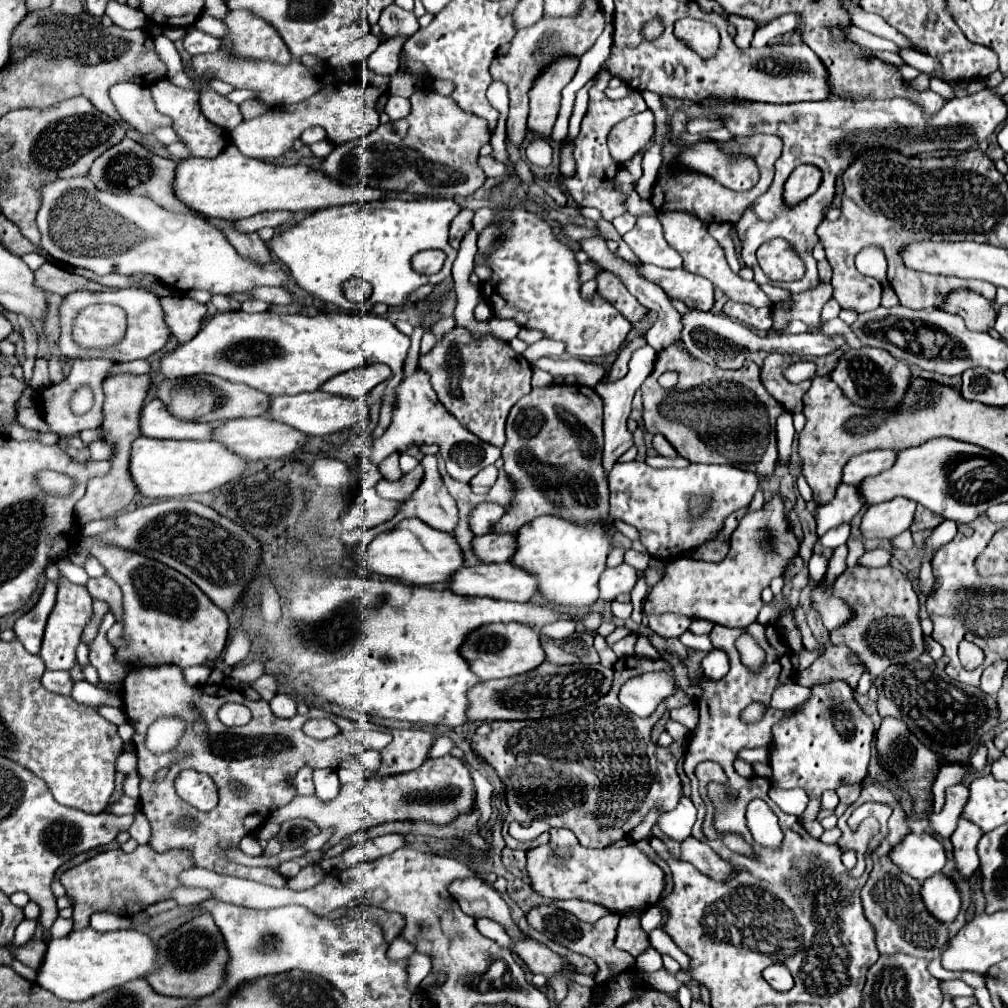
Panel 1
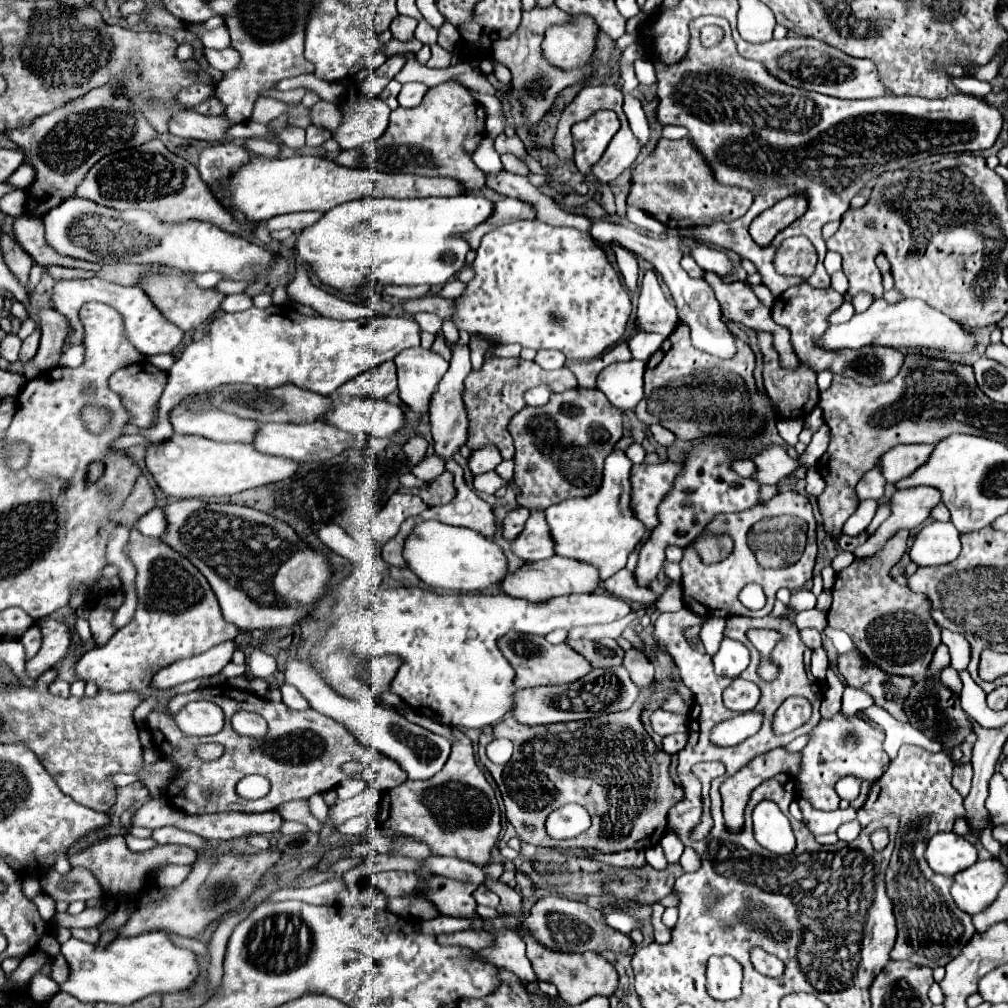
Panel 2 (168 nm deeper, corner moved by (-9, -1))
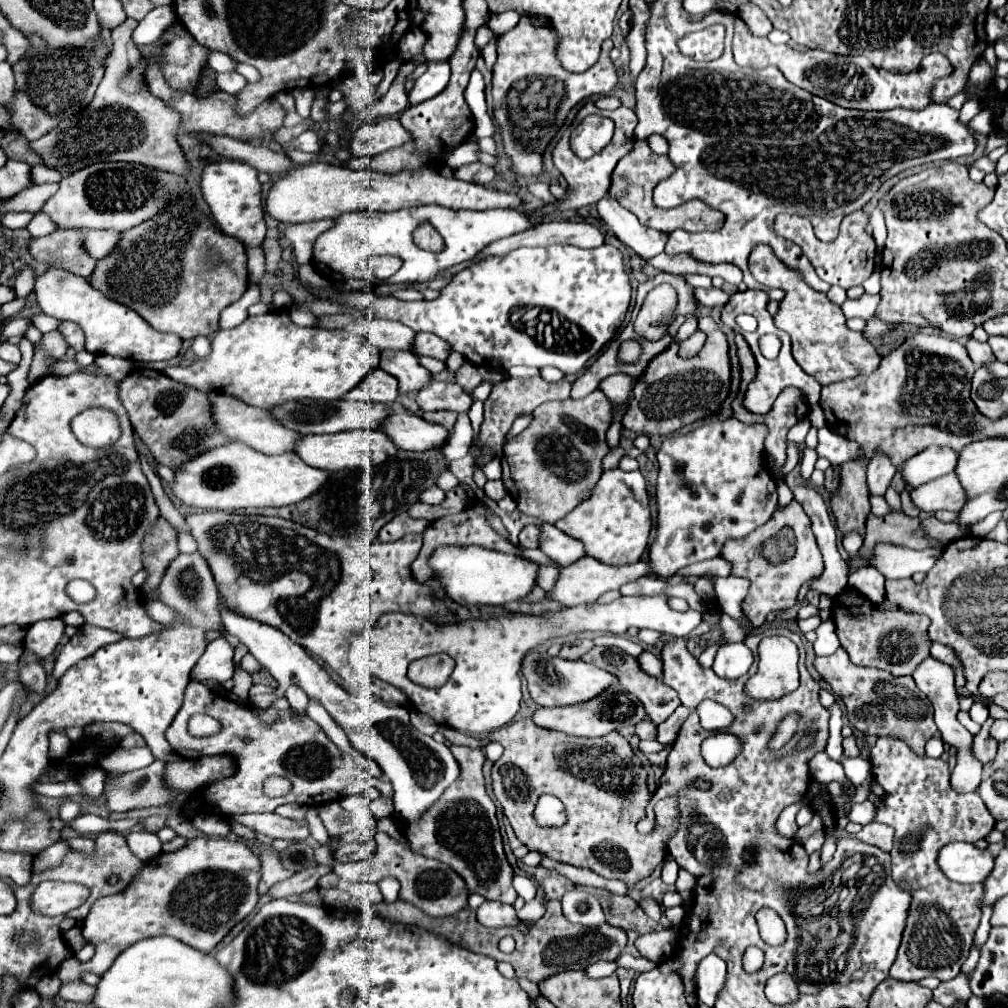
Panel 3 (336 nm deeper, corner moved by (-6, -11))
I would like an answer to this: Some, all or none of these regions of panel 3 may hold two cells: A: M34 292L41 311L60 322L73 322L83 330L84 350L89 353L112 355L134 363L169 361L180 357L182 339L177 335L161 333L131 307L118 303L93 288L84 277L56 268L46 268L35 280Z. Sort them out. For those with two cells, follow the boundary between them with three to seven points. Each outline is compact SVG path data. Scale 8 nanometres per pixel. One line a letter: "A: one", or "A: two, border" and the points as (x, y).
A: one

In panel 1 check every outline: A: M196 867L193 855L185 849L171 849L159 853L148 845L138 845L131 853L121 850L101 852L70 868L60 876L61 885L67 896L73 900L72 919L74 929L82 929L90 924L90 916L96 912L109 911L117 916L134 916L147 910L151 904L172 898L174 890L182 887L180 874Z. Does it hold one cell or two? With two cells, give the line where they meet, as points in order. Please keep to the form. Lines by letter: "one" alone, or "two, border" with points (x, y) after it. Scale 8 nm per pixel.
A: one

